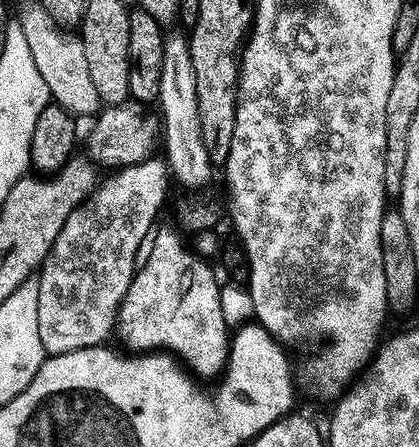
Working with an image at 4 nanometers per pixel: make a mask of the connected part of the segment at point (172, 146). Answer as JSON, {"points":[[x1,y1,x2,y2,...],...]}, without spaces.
{"points":[[169,35,163,48,162,77,159,80,159,96,157,105,161,127,162,144,166,146,165,162,168,163,169,173,186,190,203,191,211,178,214,164,209,160,209,153,202,143,201,121,198,117,197,85,195,83,193,61,187,39,181,35]]}

